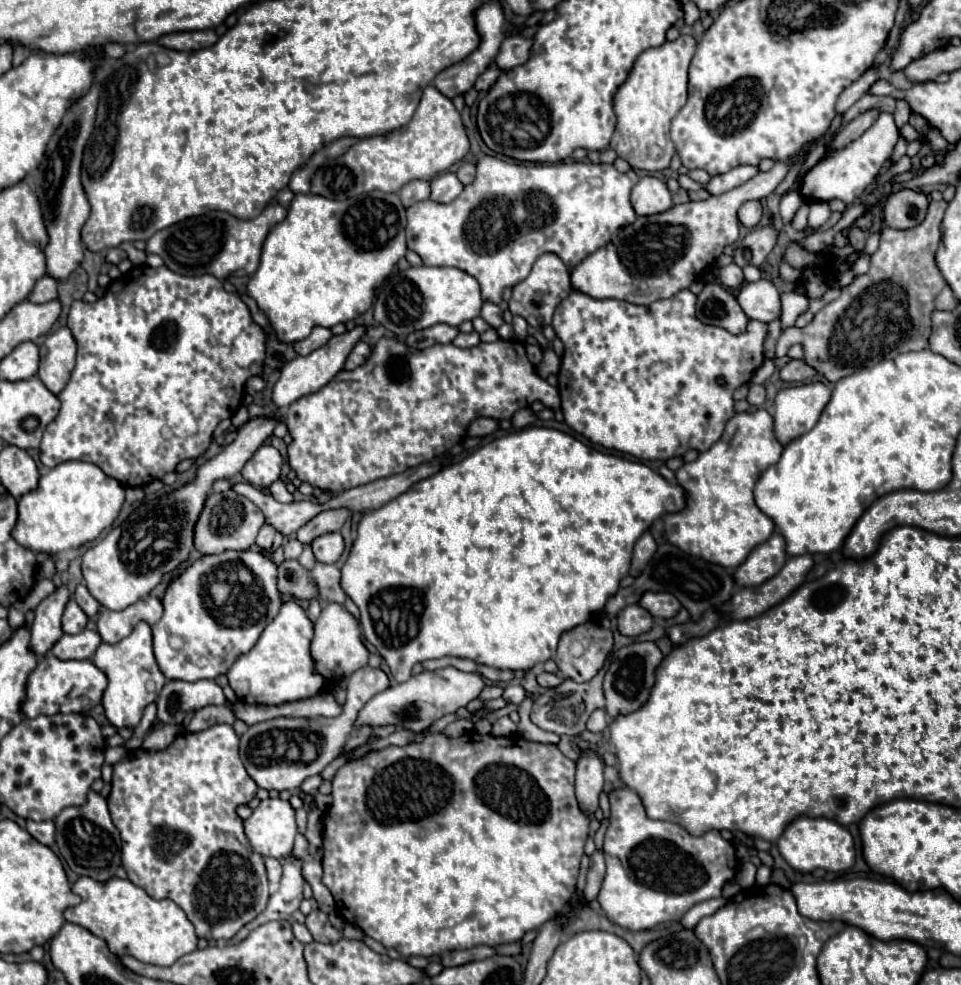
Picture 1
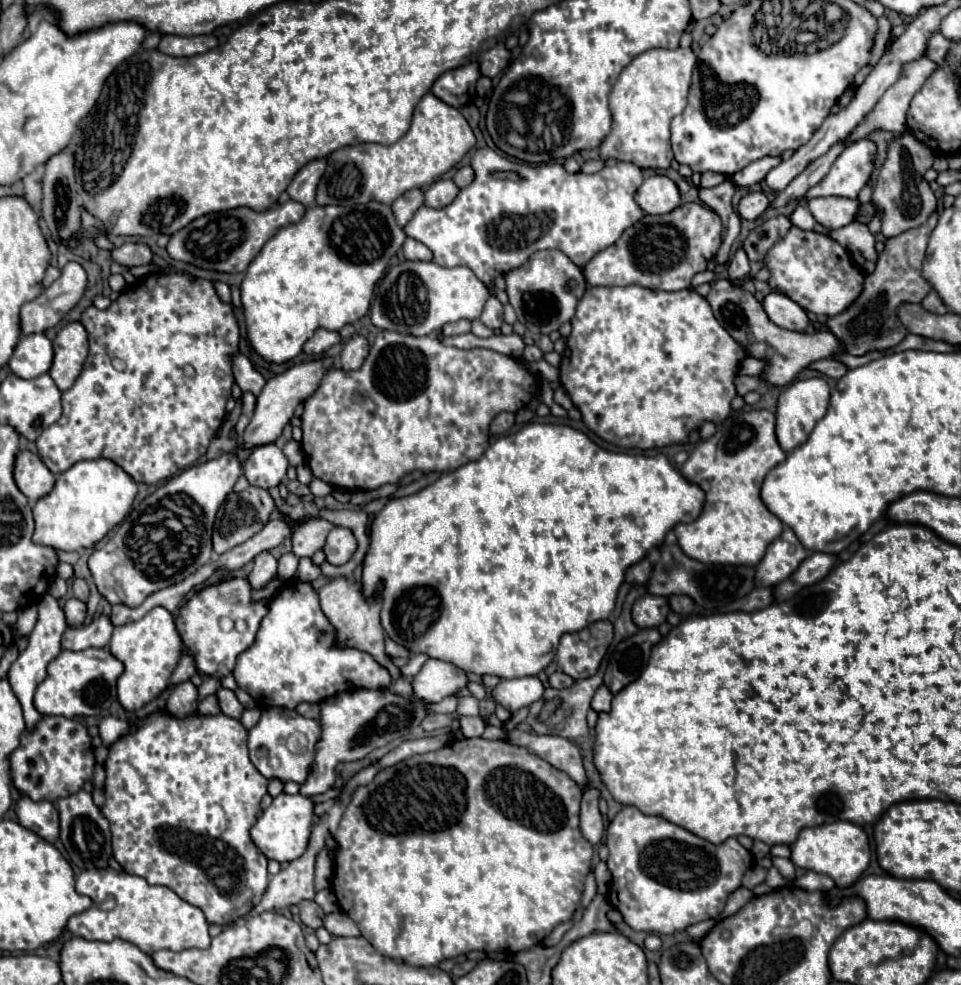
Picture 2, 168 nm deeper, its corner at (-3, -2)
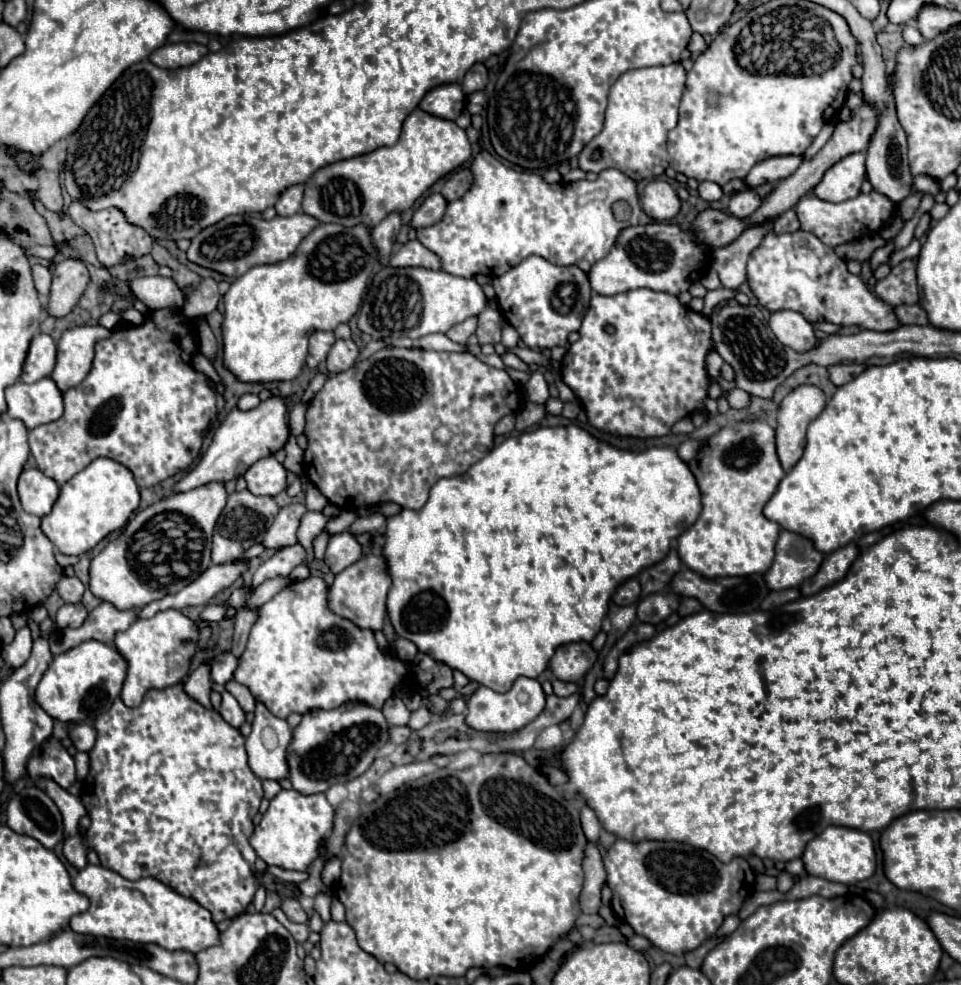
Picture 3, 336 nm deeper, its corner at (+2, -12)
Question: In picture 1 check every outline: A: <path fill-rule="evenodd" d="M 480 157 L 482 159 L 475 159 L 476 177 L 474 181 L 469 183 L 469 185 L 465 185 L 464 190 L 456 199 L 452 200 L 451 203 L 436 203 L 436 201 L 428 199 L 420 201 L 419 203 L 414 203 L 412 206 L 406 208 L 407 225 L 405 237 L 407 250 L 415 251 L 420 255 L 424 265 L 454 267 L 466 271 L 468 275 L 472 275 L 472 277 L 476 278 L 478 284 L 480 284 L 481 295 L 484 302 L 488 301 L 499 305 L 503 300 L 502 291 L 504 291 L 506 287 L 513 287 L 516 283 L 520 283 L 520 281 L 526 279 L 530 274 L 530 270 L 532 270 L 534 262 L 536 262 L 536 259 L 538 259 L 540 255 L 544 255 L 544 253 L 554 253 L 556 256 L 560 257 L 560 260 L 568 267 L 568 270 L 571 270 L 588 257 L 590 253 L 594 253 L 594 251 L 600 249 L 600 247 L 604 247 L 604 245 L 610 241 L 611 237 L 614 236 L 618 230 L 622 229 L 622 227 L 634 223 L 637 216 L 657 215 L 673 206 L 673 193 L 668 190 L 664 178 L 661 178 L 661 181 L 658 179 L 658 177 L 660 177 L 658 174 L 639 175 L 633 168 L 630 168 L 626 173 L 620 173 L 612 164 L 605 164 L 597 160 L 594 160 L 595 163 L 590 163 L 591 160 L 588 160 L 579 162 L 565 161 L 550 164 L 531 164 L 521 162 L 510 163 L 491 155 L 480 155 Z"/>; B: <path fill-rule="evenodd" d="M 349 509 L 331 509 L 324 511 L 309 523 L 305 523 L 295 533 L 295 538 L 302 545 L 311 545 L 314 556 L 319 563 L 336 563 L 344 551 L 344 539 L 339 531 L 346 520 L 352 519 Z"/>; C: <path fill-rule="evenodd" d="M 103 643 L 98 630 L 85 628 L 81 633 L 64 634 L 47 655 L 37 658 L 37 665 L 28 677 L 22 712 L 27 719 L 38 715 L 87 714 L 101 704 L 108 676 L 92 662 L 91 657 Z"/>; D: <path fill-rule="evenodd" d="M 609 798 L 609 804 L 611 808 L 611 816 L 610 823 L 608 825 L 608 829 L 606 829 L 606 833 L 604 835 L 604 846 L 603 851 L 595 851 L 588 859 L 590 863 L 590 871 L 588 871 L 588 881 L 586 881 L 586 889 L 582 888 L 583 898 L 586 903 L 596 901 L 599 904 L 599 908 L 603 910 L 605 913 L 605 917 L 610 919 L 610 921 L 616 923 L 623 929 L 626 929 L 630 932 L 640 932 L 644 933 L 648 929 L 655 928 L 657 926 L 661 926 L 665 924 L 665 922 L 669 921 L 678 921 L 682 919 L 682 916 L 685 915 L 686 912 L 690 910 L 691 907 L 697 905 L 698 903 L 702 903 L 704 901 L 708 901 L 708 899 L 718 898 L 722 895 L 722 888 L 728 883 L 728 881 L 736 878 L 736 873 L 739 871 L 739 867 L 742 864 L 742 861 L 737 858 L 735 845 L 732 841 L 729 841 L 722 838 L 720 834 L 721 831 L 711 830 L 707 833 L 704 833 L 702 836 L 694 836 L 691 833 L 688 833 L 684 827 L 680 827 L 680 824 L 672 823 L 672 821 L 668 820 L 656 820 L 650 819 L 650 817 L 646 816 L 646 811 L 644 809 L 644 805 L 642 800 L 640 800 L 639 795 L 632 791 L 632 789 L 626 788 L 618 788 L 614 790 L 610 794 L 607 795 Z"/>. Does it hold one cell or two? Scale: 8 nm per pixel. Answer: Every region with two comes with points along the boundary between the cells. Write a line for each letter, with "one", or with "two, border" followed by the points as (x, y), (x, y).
A: two, border (640, 175), (630, 190), (631, 207), (637, 215)
B: two, border (338, 532), (332, 531), (320, 534), (311, 544)
C: two, border (50, 652), (62, 659), (90, 659)
D: two, border (602, 851), (605, 871), (600, 888), (596, 894), (596, 900)

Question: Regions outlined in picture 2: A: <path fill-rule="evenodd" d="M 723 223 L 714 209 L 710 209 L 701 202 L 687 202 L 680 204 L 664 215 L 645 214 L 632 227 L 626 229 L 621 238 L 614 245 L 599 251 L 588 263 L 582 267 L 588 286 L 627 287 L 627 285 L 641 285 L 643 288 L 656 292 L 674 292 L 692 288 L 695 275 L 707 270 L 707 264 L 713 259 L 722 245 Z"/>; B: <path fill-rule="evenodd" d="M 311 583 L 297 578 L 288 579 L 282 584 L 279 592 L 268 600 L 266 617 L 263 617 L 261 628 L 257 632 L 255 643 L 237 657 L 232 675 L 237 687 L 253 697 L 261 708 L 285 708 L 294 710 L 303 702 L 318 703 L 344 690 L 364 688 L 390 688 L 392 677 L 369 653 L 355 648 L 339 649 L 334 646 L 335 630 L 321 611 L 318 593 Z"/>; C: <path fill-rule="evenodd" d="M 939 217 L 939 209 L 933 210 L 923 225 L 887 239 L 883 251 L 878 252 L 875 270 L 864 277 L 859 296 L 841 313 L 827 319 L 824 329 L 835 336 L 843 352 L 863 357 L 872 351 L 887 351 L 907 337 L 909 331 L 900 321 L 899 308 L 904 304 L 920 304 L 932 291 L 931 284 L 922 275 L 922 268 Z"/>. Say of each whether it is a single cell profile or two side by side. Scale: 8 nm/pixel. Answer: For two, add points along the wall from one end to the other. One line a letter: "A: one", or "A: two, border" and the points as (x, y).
A: one
B: one
C: one

